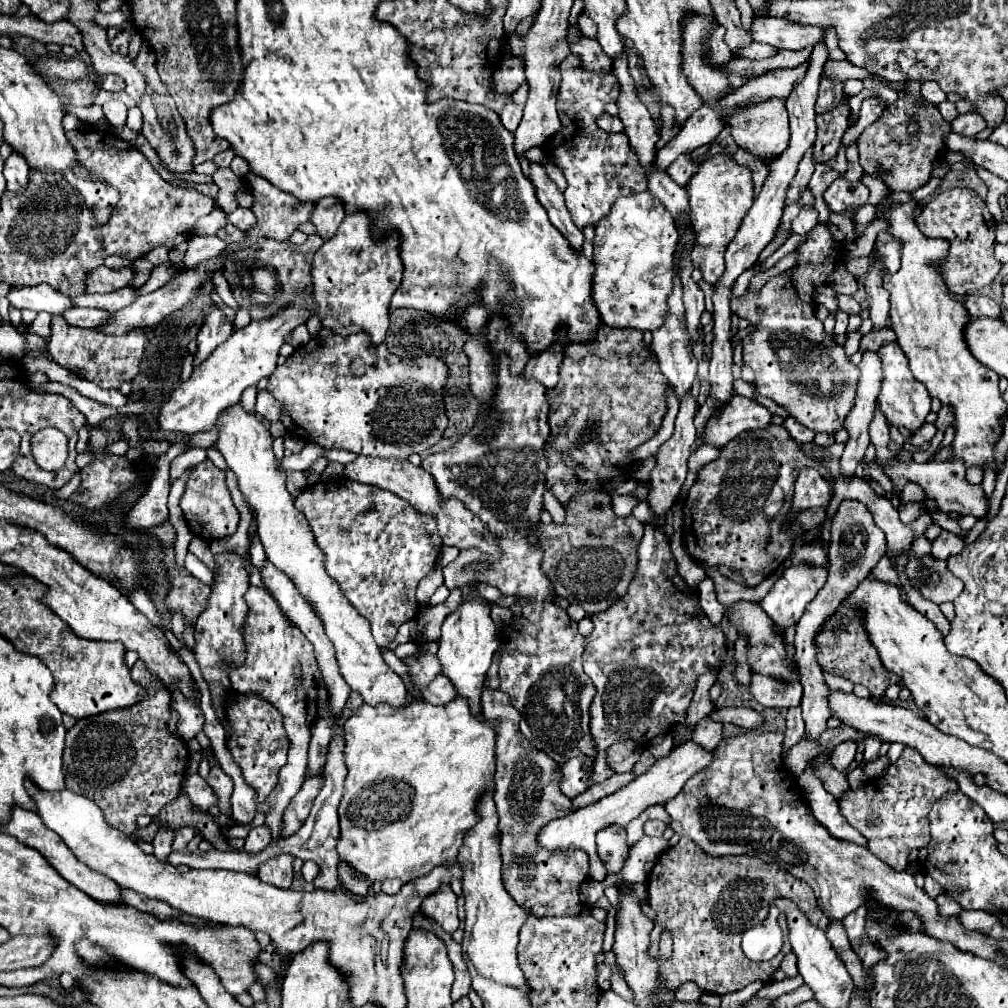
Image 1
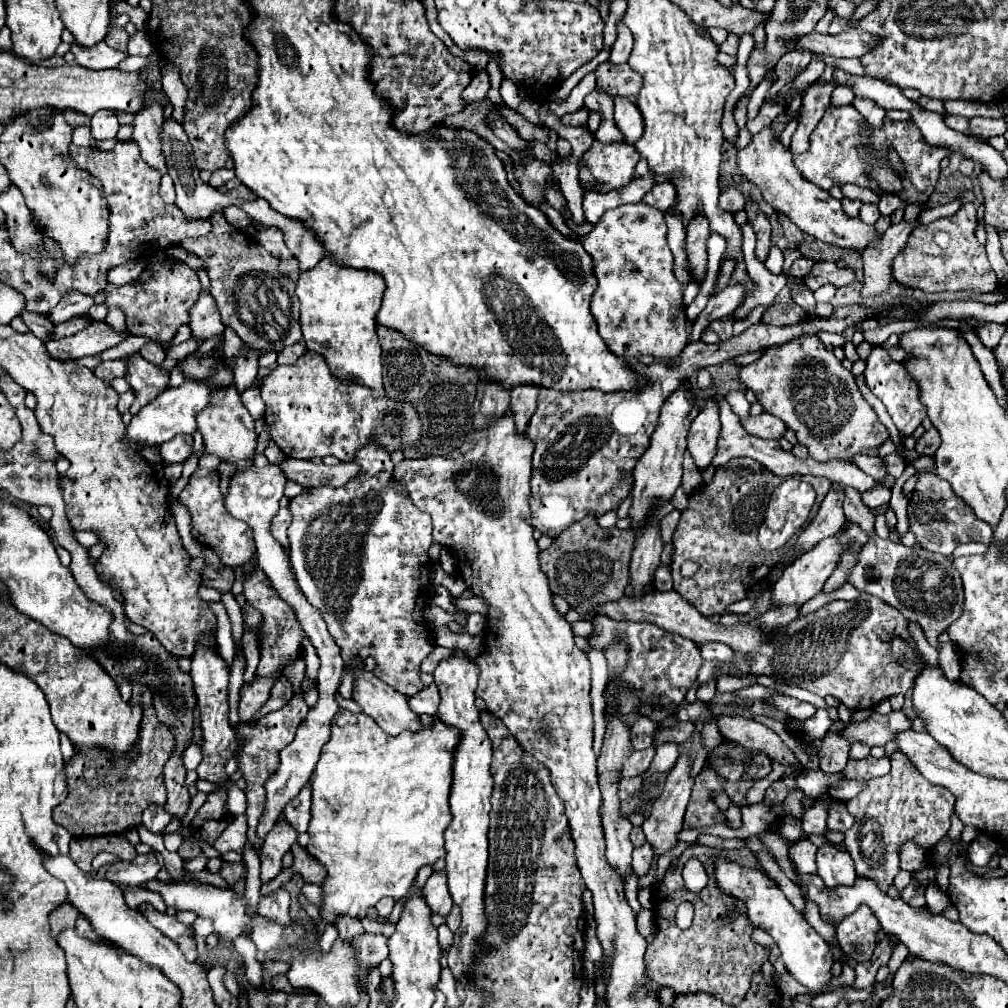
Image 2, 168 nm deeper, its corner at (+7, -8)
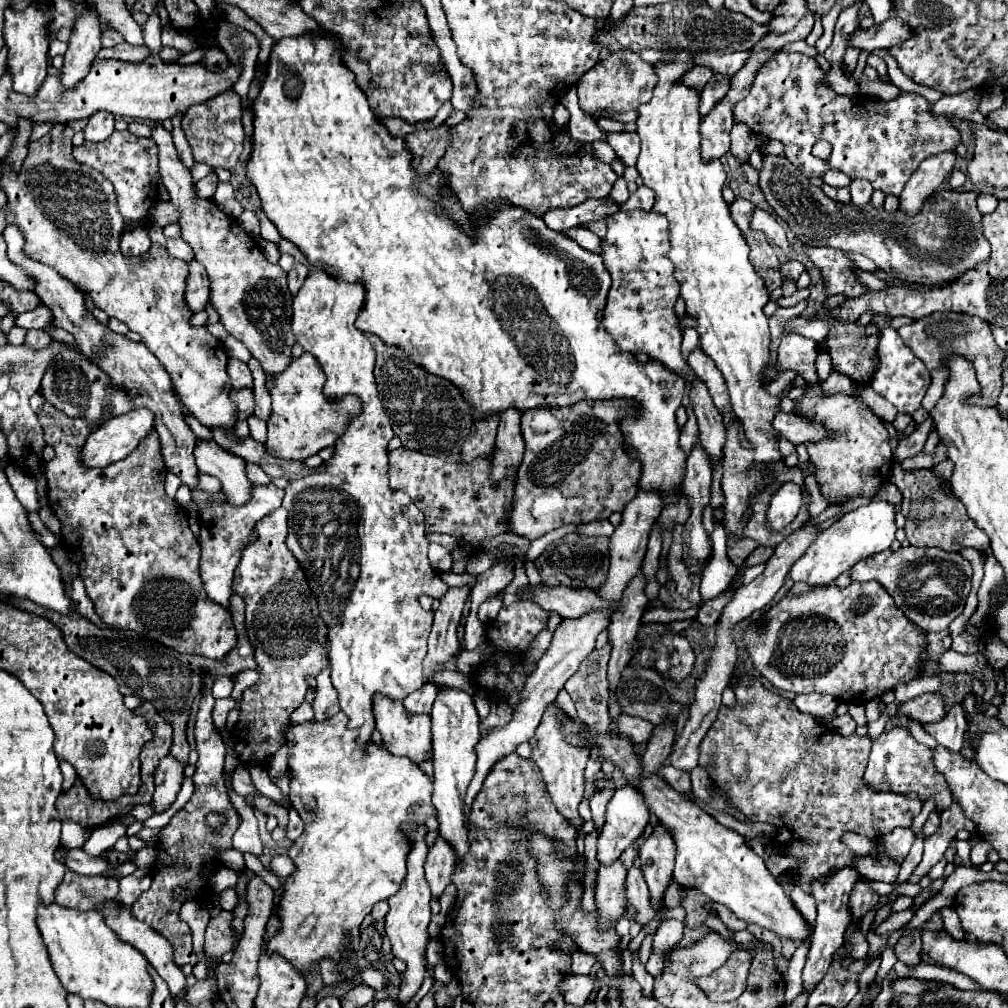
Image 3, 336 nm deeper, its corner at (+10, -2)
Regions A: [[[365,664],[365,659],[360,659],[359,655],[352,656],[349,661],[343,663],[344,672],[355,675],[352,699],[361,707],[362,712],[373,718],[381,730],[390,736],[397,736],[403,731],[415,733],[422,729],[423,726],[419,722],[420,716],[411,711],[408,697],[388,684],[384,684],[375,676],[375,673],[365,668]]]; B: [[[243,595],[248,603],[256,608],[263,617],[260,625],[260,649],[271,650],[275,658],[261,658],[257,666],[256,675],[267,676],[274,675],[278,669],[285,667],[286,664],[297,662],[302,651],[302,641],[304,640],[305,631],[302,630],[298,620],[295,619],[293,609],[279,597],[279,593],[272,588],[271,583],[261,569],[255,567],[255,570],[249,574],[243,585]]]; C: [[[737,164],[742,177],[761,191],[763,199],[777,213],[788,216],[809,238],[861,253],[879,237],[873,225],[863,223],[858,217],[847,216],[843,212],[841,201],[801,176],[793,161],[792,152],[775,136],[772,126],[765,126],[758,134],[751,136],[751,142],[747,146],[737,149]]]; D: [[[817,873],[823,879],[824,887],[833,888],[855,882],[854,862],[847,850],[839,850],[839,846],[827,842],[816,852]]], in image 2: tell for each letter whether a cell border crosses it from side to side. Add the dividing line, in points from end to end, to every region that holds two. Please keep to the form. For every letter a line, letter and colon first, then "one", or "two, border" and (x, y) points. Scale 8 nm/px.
A: one
B: one
C: one
D: one

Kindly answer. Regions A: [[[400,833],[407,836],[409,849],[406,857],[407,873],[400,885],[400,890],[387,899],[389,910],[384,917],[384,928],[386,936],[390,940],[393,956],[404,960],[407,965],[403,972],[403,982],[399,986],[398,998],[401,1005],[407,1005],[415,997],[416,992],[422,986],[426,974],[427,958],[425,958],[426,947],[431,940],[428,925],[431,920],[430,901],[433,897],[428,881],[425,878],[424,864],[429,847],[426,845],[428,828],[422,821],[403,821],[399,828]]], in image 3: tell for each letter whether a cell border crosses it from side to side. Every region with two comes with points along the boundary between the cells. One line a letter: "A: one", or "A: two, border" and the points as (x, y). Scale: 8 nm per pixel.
A: one

